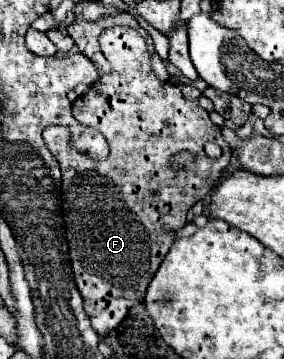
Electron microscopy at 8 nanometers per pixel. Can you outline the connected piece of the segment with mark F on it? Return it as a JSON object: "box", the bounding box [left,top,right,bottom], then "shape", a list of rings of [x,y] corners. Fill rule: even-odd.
{"box":[42,26,232,336],"shape":[[[124,26],[108,28],[100,36],[100,46],[102,54],[108,58],[114,70],[110,74],[104,74],[96,84],[90,86],[86,94],[82,94],[72,104],[72,114],[82,124],[92,126],[104,134],[110,146],[110,156],[104,162],[94,162],[92,158],[78,154],[74,148],[68,146],[68,126],[48,126],[42,136],[62,168],[62,210],[74,280],[84,298],[84,310],[94,330],[104,336],[124,320],[124,316],[136,302],[144,300],[154,272],[176,240],[176,230],[188,224],[188,210],[196,202],[204,200],[210,194],[214,182],[220,180],[220,174],[226,168],[232,150],[222,138],[220,128],[212,124],[208,112],[202,110],[196,100],[186,100],[180,94],[178,86],[162,82],[154,76],[154,72],[150,70],[150,54],[146,50],[146,42],[136,30]],[[206,142],[216,142],[222,148],[222,156],[216,160],[208,158],[204,154]],[[180,152],[194,154],[194,160],[188,166],[174,170],[170,166],[172,156]],[[164,226],[170,226],[172,232],[164,232]]]}

